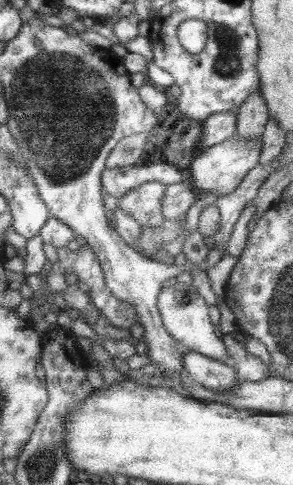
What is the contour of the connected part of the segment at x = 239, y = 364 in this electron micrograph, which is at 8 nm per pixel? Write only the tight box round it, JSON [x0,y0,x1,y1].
[220,333,269,382]

